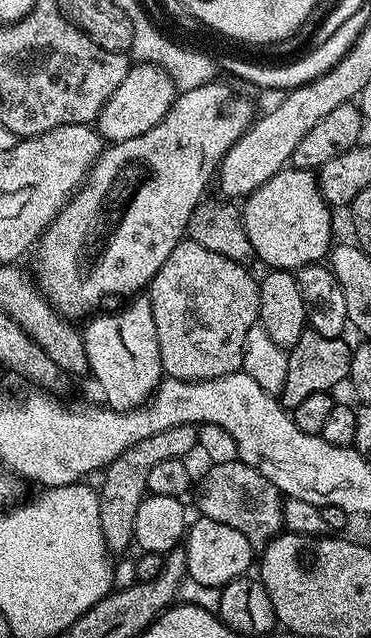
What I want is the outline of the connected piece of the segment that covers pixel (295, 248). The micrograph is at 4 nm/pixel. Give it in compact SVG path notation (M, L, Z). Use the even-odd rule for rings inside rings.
M286 166L244 197L241 220L245 223L247 238L251 238L254 257L261 259L266 269L296 270L329 256L335 240L332 214L316 175L307 168Z

